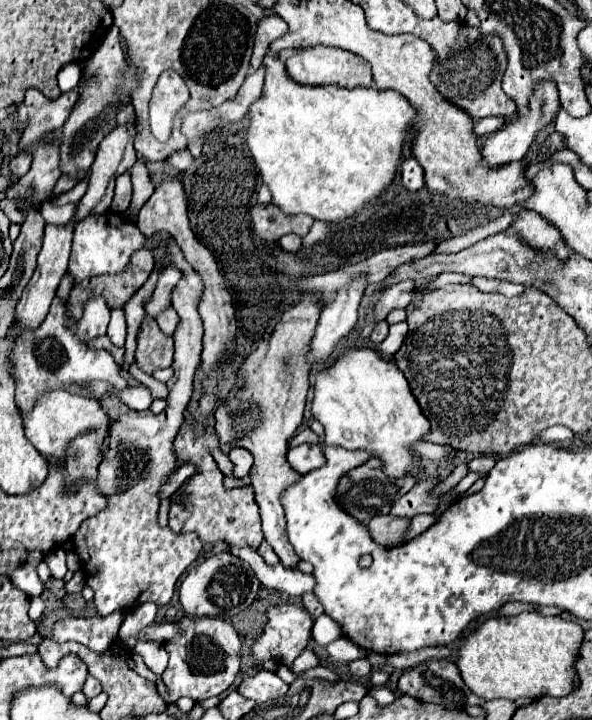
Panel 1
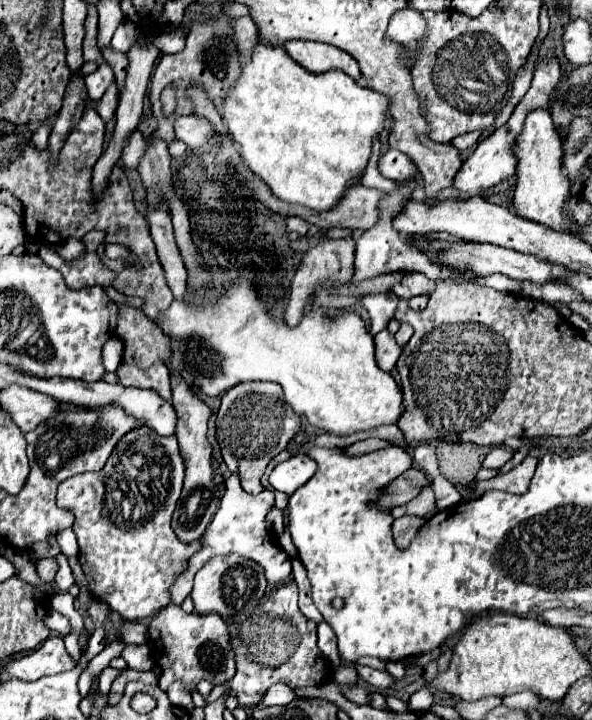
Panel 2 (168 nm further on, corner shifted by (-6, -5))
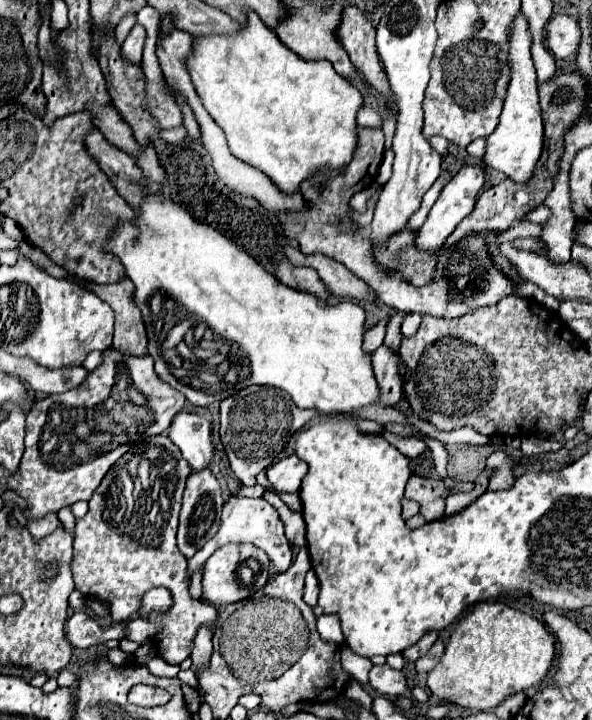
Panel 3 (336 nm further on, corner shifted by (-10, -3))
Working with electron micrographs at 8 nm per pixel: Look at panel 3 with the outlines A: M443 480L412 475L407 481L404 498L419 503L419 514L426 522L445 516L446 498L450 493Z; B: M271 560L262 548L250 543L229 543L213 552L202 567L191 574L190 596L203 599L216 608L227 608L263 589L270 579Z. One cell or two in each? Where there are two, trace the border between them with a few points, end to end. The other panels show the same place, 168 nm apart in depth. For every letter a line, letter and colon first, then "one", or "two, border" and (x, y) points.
A: one
B: two, border (202, 567), (201, 583), (202, 598)

